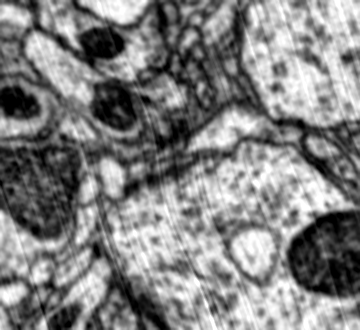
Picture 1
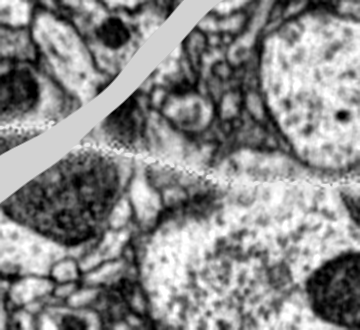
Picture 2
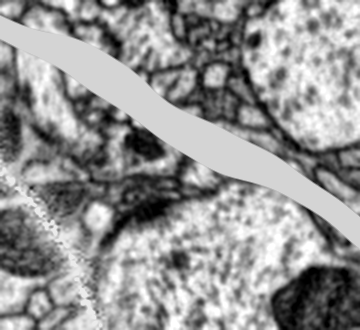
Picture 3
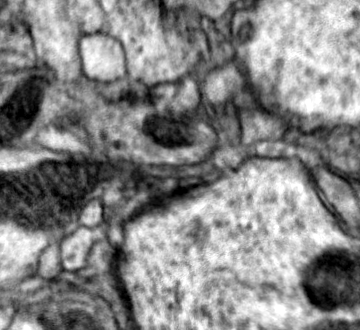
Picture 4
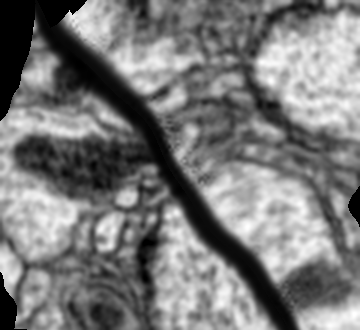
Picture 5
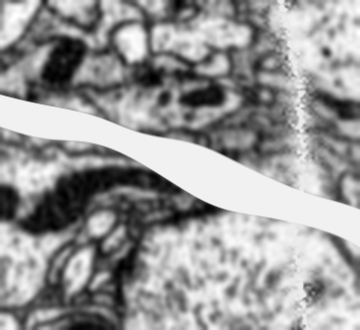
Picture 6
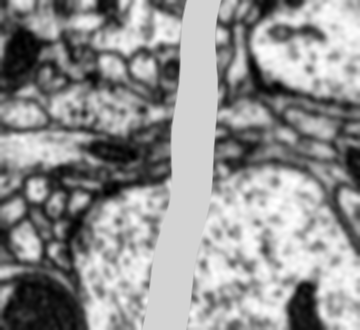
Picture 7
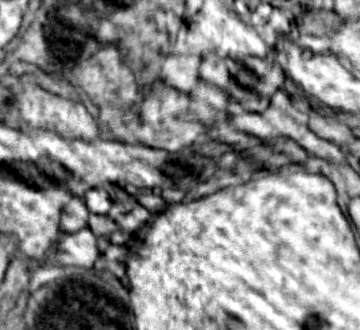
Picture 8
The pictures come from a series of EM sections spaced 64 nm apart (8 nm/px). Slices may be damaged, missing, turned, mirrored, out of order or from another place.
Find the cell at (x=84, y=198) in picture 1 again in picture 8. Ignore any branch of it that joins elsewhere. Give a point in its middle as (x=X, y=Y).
(x=99, y=201)

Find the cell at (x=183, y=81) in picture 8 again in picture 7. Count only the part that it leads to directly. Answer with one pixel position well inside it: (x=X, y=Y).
(x=110, y=67)

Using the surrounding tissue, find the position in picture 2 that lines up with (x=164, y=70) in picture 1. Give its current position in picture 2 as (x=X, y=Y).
(x=182, y=92)

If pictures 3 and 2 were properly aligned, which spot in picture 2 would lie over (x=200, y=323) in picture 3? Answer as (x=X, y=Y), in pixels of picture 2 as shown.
(x=241, y=309)

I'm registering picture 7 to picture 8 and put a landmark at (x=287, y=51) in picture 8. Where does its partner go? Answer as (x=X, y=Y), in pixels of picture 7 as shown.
(x=258, y=36)

